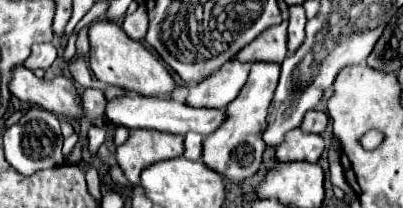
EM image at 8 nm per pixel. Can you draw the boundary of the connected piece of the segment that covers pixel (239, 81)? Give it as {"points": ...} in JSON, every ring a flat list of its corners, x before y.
{"points":[[230,59,216,71,206,77,198,85,194,85,186,97,186,105,190,107,206,107,225,109,225,107,240,93,250,73,250,63,240,63]]}

